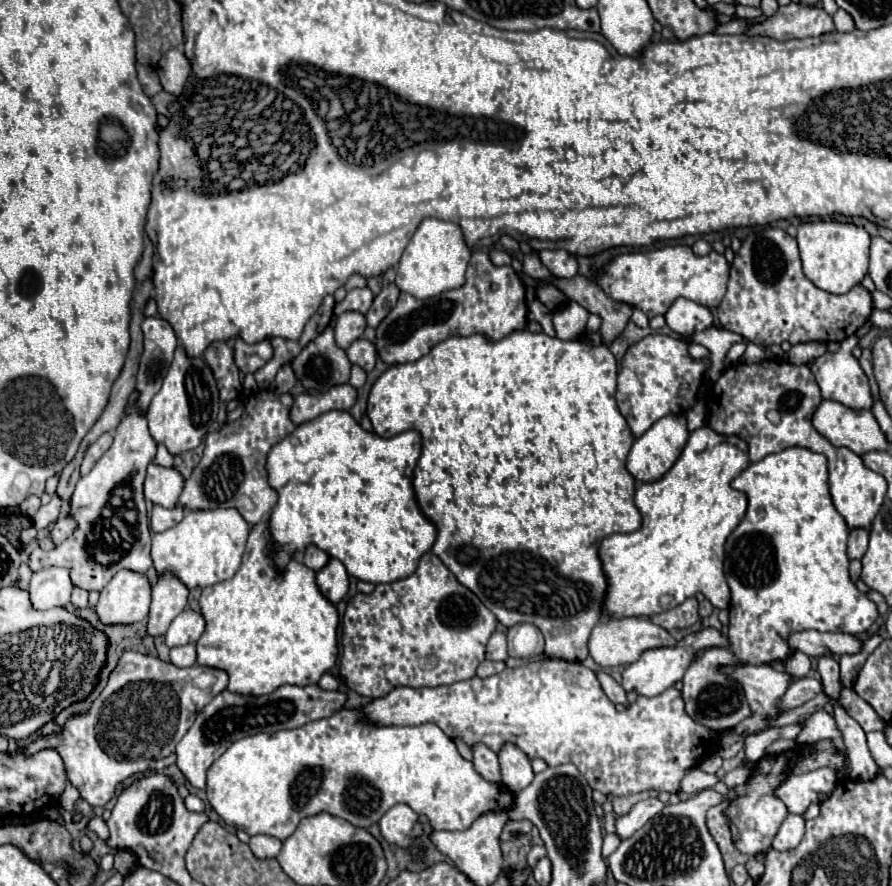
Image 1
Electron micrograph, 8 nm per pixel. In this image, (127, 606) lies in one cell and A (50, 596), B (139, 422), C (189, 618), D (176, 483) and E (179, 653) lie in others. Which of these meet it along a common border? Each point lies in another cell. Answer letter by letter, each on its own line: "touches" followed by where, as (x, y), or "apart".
A: apart
B: touches (125, 569)
C: apart
D: apart
E: apart

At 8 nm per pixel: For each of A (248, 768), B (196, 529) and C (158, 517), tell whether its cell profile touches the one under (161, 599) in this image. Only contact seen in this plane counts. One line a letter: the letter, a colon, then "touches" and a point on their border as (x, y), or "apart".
A: apart
B: touches (177, 579)
C: apart

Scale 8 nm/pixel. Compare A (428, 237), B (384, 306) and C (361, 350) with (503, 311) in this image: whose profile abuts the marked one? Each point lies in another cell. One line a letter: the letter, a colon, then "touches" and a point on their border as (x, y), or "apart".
A: touches (444, 291)
B: touches (389, 312)
C: touches (376, 348)

